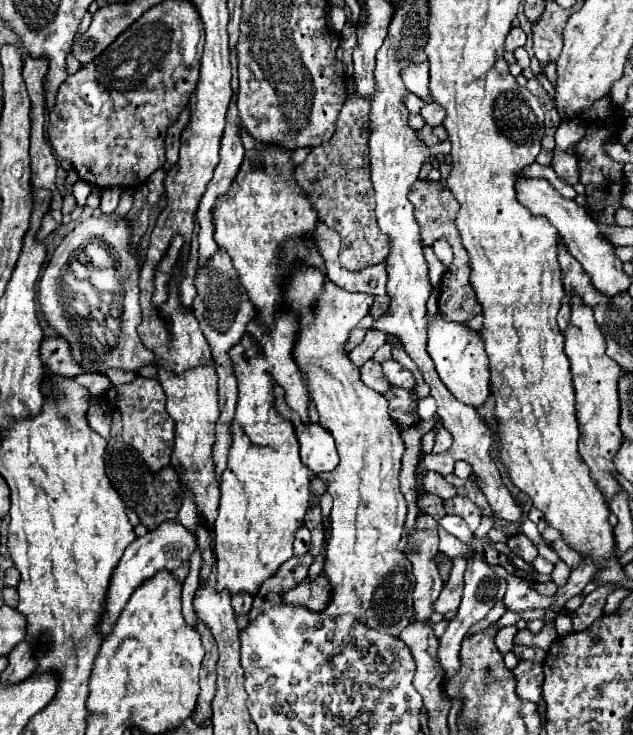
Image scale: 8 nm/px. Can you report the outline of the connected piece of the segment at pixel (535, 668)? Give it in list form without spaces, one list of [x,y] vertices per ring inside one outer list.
[[[521,660],[519,666],[512,670],[517,678],[517,694],[525,700],[539,702],[543,686],[543,664]]]

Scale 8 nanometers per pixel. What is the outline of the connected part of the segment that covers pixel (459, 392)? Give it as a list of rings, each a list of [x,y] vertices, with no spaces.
[[[435,312],[435,316],[427,318],[427,352],[437,368],[439,378],[449,388],[453,396],[457,396],[461,402],[479,408],[485,398],[489,396],[489,366],[485,362],[485,346],[481,342],[481,334],[477,330],[471,330],[465,322],[451,322],[441,312]]]

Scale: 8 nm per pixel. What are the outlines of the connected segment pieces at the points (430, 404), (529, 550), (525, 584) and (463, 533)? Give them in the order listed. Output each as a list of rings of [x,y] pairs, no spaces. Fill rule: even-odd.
[[[429,395],[423,399],[420,399],[417,406],[417,413],[422,420],[429,420],[437,411],[437,405],[435,400]]]
[[[518,534],[512,537],[507,545],[516,555],[529,563],[539,554],[537,548],[524,534]]]
[[[490,566],[497,576],[505,576],[507,580],[507,592],[505,592],[505,606],[511,612],[525,612],[531,608],[549,608],[549,602],[553,602],[553,596],[541,596],[529,580],[507,574],[502,566]]]
[[[443,516],[443,518],[439,520],[439,526],[441,526],[443,530],[447,530],[449,534],[457,536],[457,538],[459,538],[461,542],[465,542],[469,548],[473,548],[473,550],[477,550],[477,552],[483,552],[483,546],[477,546],[477,544],[471,542],[473,532],[469,530],[469,526],[465,524],[465,520],[463,520],[461,516]]]

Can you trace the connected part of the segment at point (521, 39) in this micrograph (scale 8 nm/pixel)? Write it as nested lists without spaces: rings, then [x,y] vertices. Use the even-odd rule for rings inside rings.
[[[521,26],[511,28],[511,32],[507,34],[505,50],[507,50],[507,52],[513,52],[515,48],[519,48],[519,46],[523,46],[523,44],[525,44],[525,32],[523,32],[523,28],[521,28]]]

